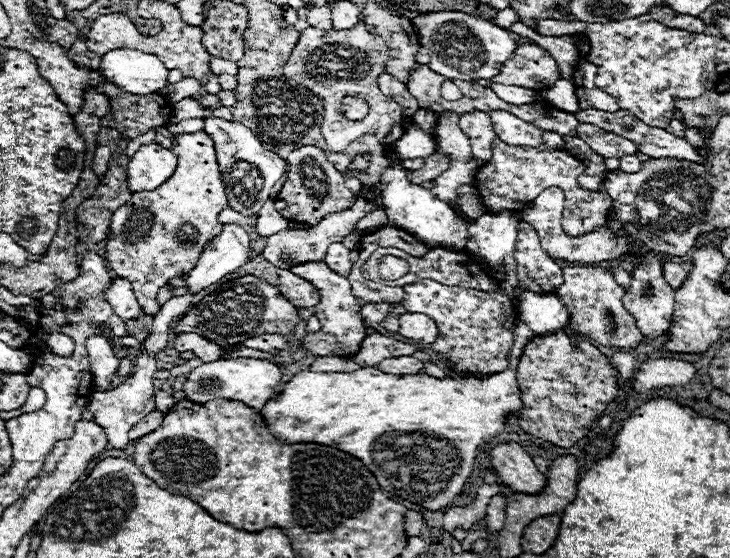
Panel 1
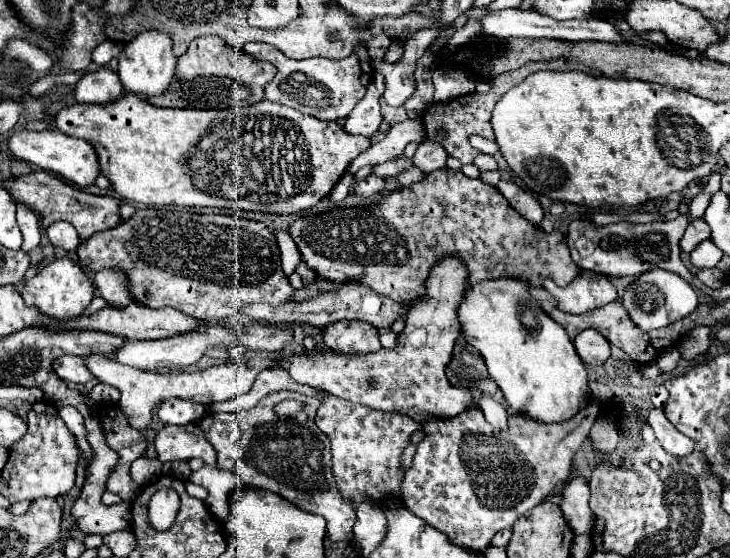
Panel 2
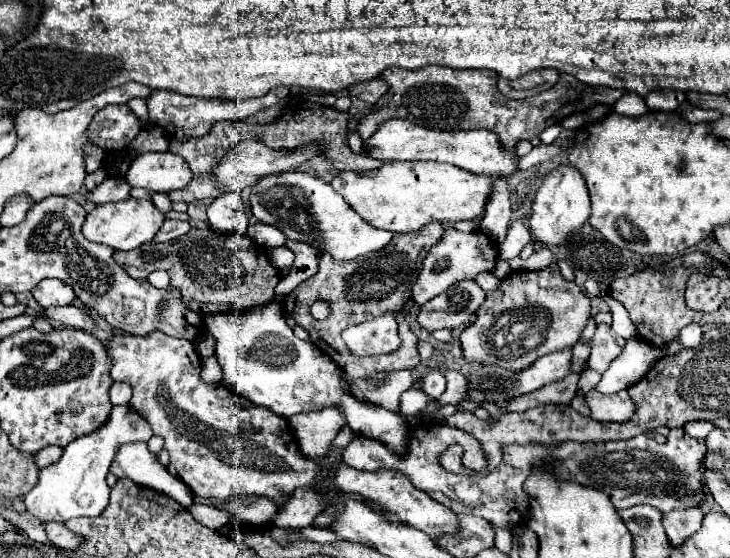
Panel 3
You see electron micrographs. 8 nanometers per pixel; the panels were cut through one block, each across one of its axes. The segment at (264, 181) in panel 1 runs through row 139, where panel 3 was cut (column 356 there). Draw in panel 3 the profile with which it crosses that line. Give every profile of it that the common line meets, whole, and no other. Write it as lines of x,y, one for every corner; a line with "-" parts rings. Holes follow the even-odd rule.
284,172
268,174
252,186
250,192
252,214
264,222
282,230
288,238
312,244
320,252
332,254
336,260
354,260
362,254
384,248
393,237
388,230
368,226
350,206
332,190
330,184
314,178
306,172

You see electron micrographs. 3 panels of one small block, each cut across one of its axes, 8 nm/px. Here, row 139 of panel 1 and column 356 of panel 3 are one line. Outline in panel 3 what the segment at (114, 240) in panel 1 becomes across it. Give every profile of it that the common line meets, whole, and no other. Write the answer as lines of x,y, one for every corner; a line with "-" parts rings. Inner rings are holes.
390,162
368,172
338,172
330,182
332,188
344,196
344,200
372,226
390,232
414,232
428,222
454,224
458,220
476,220
484,216
484,202
488,202
488,190
492,190
494,178
478,176
442,162

